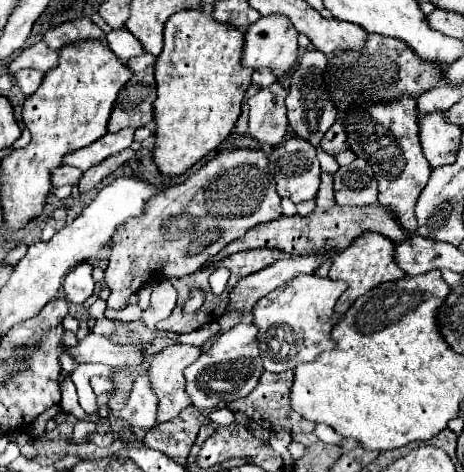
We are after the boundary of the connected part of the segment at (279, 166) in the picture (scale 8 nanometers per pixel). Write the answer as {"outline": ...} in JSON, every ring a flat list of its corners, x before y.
{"outline":[[291,137,277,145,269,155,269,169,277,177,277,189,281,197,289,197,293,203,315,199,321,185,321,169,317,161,317,149,301,137]]}

